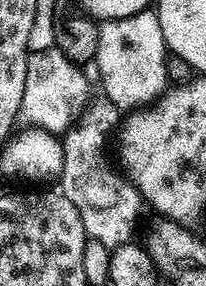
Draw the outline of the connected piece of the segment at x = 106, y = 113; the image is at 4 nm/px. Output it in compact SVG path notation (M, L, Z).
M105 95L93 96L75 121L62 135L62 173L59 190L80 213L85 231L108 248L129 243L135 236L138 214L144 208L142 195L121 172L110 169L103 161L106 134L121 122L122 111Z

